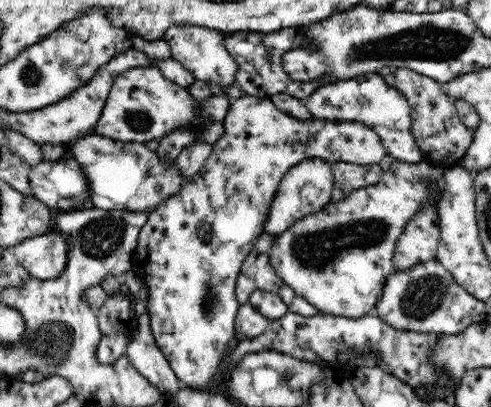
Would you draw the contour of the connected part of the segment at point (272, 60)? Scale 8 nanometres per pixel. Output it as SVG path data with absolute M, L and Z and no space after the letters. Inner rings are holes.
M297 28L281 29L277 32L272 32L269 36L257 32L235 32L231 35L226 35L224 44L235 58L238 65L238 70L235 76L236 84L243 90L243 93L250 96L260 98L270 98L275 94L287 94L297 99L305 100L311 93L321 85L327 85L331 81L335 81L330 73L323 73L321 77L313 79L313 81L293 81L282 68L282 55L293 49L293 39L301 30Z

